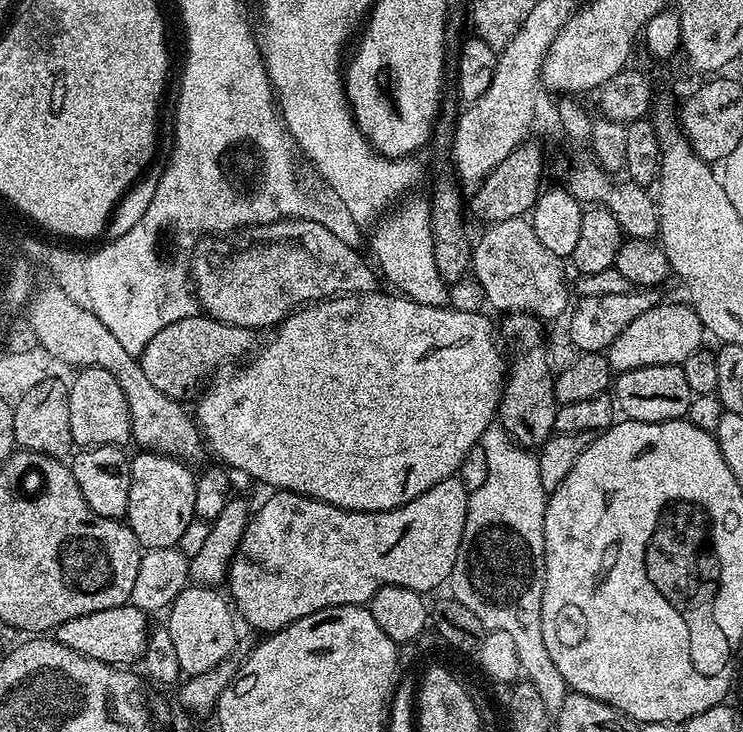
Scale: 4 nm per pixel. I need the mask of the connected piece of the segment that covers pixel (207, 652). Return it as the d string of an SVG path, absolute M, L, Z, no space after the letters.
M187 586L178 593L171 607L167 609L166 627L175 649L178 650L179 665L185 677L206 674L206 670L214 670L214 666L229 659L236 648L238 620L229 601L225 597L224 601L218 593L216 588Z

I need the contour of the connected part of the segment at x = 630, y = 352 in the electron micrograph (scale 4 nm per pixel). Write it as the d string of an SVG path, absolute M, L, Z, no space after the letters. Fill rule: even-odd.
M655 304L646 314L634 318L614 342L606 349L608 364L613 373L638 370L642 366L666 366L667 364L684 365L690 354L697 352L705 343L706 329L698 314L687 304Z

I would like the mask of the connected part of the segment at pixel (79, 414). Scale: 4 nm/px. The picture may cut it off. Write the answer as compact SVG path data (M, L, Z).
M81 367L75 374L77 376L70 380L68 389L73 445L81 449L97 448L103 444L127 445L132 440L132 423L126 394L122 386L118 386L118 378L114 378L109 370L95 367Z

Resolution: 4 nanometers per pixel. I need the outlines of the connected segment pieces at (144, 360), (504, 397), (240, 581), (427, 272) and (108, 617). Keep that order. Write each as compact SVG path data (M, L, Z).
M195 314L177 320L156 333L138 359L142 372L152 386L168 397L182 400L204 376L209 377L218 369L241 361L238 359L244 355L247 357L255 349L254 336L256 334L253 329L223 323L207 314Z
M512 314L507 317L508 325L504 332L508 336L516 339L516 344L520 349L517 350L517 360L507 365L506 379L504 381L504 393L500 395L500 406L498 409L498 424L504 428L517 444L529 450L539 449L540 445L548 441L548 437L556 432L556 410L557 402L554 394L554 372L548 369L548 364L544 361L544 352L536 345L536 339L540 336L541 321L534 316L527 314Z
M451 476L442 482L438 482L430 490L426 490L426 494L422 494L418 498L406 502L400 508L392 508L389 512L348 512L345 508L330 506L321 500L315 500L309 496L303 496L297 492L287 490L276 490L271 495L272 497L257 512L255 509L251 513L248 529L244 531L244 536L240 539L240 543L244 546L244 556L248 556L248 548L252 548L252 576L248 576L248 560L234 558L232 560L232 567L228 570L228 579L226 581L226 588L232 591L230 600L234 605L235 611L238 613L239 619L243 623L245 620L250 627L264 632L260 634L278 632L281 628L286 627L287 624L293 624L298 618L306 618L306 614L314 614L318 610L326 610L334 606L346 606L347 604L367 605L371 601L372 596L382 586L402 586L406 590L429 594L428 592L434 591L439 584L447 585L452 574L452 568L455 566L456 559L458 558L458 550L460 549L462 534L466 526L470 493L468 493L466 486L459 478Z
M422 199L416 200L413 202L412 205L409 206L409 208L400 208L397 210L396 213L393 214L393 216L388 216L385 218L384 221L381 222L380 225L376 228L376 233L373 234L372 238L370 236L370 246L372 242L372 252L374 255L376 255L375 263L378 265L380 263L380 268L382 271L384 271L384 276L386 279L389 280L392 284L397 284L399 291L403 293L403 295L407 296L409 300L413 300L414 302L418 302L419 304L429 304L430 306L434 306L435 308L447 305L449 303L448 300L448 292L450 292L449 285L445 284L444 280L440 275L438 274L438 266L434 266L434 238L432 237L432 231L430 230L430 218L428 217L428 206L427 203Z
M131 602L111 608L98 610L89 616L70 618L70 622L62 622L54 630L54 638L62 646L74 650L83 656L94 658L98 662L117 666L132 666L144 655L150 631L149 617Z

